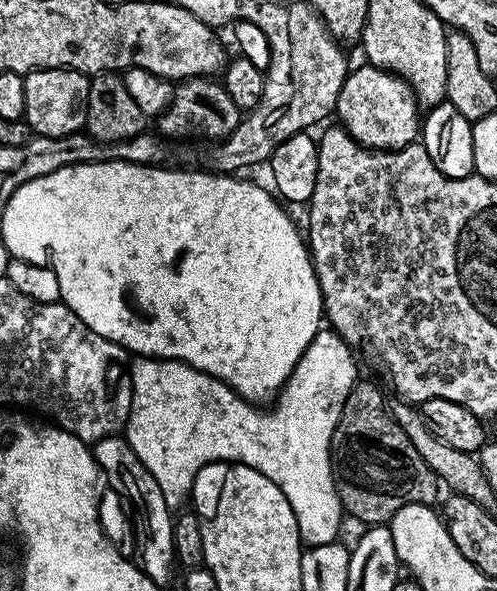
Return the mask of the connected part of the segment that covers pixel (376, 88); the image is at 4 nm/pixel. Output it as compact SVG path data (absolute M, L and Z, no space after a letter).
M368 62L362 65L350 71L343 90L339 90L335 116L341 119L340 127L346 128L358 144L374 150L396 150L414 143L419 136L419 105L412 88L392 72L384 72Z

